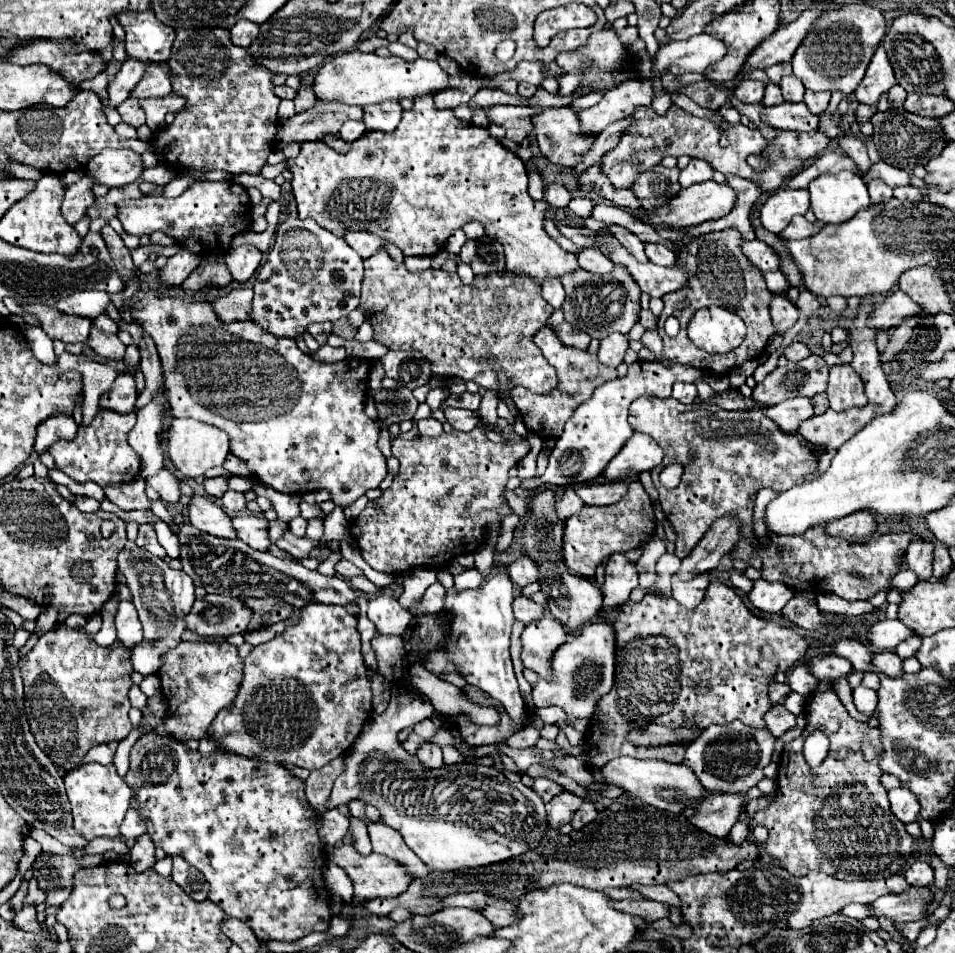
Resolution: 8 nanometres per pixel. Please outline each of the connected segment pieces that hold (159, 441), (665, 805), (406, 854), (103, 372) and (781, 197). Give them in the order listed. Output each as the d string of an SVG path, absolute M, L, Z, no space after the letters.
M153 398L147 406L137 410L137 424L131 430L129 444L143 458L143 476L153 476L163 468L163 424L165 424L165 408Z
M621 756L621 758L607 762L597 772L605 778L605 784L623 788L629 798L637 798L655 808L671 810L675 814L679 814L687 804L691 804L693 800L703 796L701 782L691 772L691 768L687 768L683 764L669 764L663 760L637 760L637 758Z
M383 822L367 824L367 828L369 828L369 838L371 838L371 844L373 844L373 852L389 856L391 860L399 862L413 880L425 880L427 878L429 868L403 842L399 832L395 832L393 828L387 828Z
M67 350L57 358L57 364L61 372L79 370L83 374L83 422L87 424L87 420L91 420L97 410L99 398L113 386L115 378L119 376L119 370L115 370L109 362L93 362L85 354L71 354Z
M779 190L767 198L761 208L761 224L765 230L779 234L795 214L805 214L809 210L807 190Z

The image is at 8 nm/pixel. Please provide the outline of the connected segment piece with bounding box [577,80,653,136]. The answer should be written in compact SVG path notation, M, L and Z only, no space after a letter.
M629 80L599 100L599 104L579 110L577 118L583 134L599 134L605 126L623 120L637 106L649 106L653 100L653 88L649 80Z

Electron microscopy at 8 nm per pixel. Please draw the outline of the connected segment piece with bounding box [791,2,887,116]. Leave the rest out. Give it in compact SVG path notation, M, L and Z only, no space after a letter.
M845 4L839 10L831 10L817 20L803 44L797 48L791 60L793 74L807 90L841 90L845 98L838 109L841 116L845 116L849 103L847 96L859 86L875 48L883 40L885 28L887 24L881 10L869 4Z

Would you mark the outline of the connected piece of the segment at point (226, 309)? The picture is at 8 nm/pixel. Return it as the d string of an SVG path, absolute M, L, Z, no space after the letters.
M241 284L233 288L229 294L215 298L211 306L223 324L243 322L243 320L251 322L251 300L253 300L253 290Z

